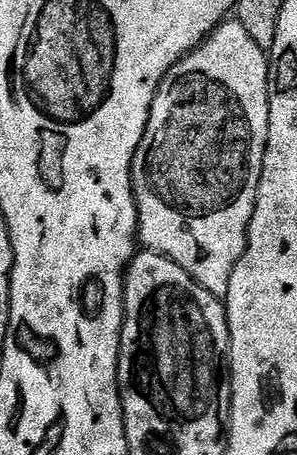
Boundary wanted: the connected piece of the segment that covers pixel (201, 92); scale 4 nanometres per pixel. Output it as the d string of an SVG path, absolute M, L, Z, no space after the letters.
M237 21L221 23L212 34L168 69L168 73L160 81L156 89L156 97L150 106L150 116L144 137L134 154L134 163L130 166L130 180L134 183L134 200L138 210L138 234L141 246L147 251L168 257L184 269L208 293L224 297L228 293L228 281L240 261L246 248L246 234L252 221L252 213L256 209L256 193L260 185L260 173L264 165L264 153L268 141L268 109L270 108L270 60L267 52L252 41L252 37L244 30L244 25Z

